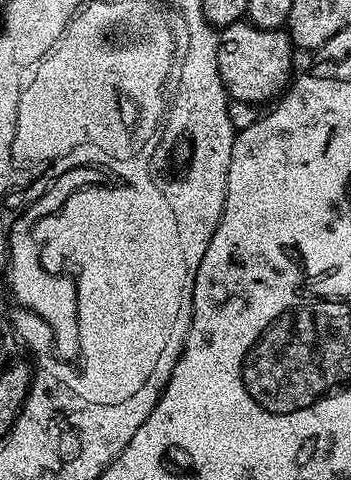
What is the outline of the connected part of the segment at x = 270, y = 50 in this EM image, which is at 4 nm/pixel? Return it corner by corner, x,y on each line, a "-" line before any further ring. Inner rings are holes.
248,20
221,27
218,36
218,71
227,95
236,100
255,104
273,103
292,81
290,69
294,66
294,54
296,55
295,47
285,29
265,30
264,28
256,28

